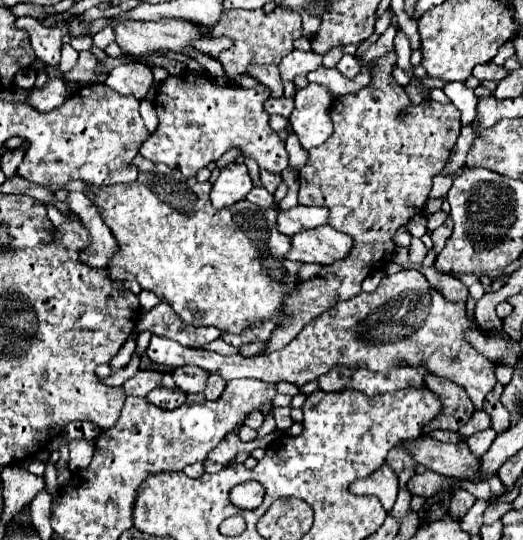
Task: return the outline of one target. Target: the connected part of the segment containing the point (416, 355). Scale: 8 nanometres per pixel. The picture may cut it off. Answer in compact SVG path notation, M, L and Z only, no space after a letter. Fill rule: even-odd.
M406 268L396 274L384 276L380 286L366 294L340 302L332 306L328 312L312 320L288 346L278 352L270 352L264 356L222 356L210 350L194 350L184 348L172 340L162 336L152 336L150 346L146 350L148 358L154 364L166 366L170 370L180 368L184 364L196 364L206 368L208 372L220 374L224 380L234 378L258 378L264 382L292 382L296 386L304 386L306 382L318 380L320 376L328 374L334 366L358 368L364 366L372 372L392 370L402 366L418 366L424 364L426 370L432 374L450 378L452 382L460 384L470 400L474 402L476 410L482 410L484 396L494 388L496 376L494 368L488 358L478 354L466 340L464 330L474 326L466 318L464 304L446 302L442 294L438 294L426 282L424 274ZM416 326L420 326L416 330Z

